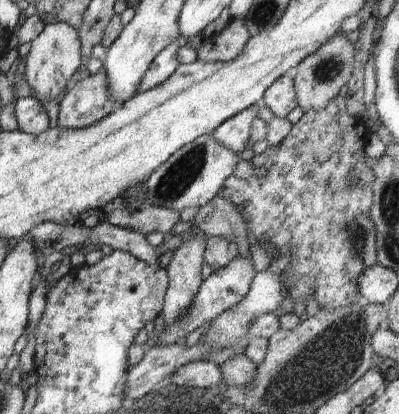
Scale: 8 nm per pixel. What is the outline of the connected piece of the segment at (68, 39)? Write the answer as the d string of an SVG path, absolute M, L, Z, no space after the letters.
M65 22L44 25L42 32L31 42L26 58L25 80L39 102L59 102L66 92L68 80L81 67L82 50L77 30Z

